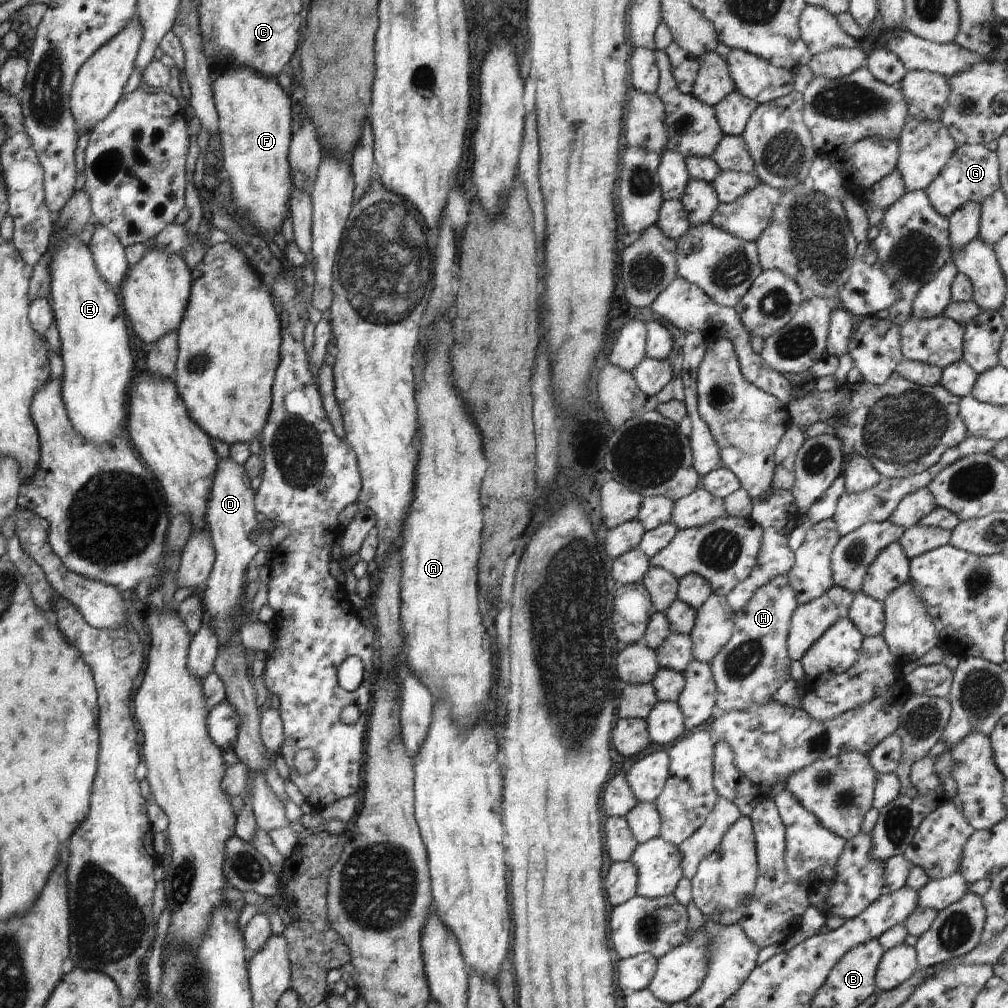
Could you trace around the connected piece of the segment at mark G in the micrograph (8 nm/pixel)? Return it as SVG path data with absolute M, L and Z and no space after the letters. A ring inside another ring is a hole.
M966 143L959 145L954 151L950 162L942 172L934 178L934 182L926 188L930 204L942 214L944 218L950 218L956 210L960 210L966 202L981 203L985 198L1000 189L999 160L994 151L983 144Z

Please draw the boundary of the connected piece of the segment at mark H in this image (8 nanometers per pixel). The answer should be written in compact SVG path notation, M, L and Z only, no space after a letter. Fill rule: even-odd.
M786 575L777 576L758 588L750 602L740 612L735 612L734 634L711 662L718 713L756 710L754 706L768 704L778 688L790 679L787 636L792 614L798 606Z

